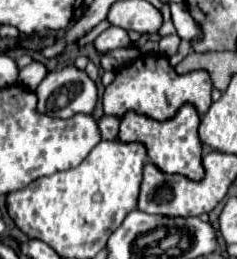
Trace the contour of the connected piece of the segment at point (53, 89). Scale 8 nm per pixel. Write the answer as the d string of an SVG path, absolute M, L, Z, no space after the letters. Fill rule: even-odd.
M67 65L47 73L35 89L37 113L69 119L77 113L91 113L97 103L97 87L85 71Z

